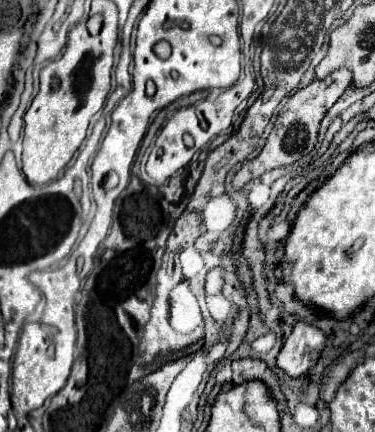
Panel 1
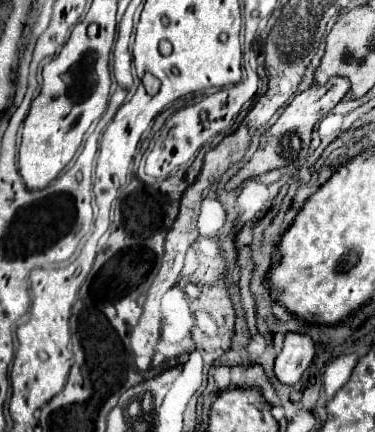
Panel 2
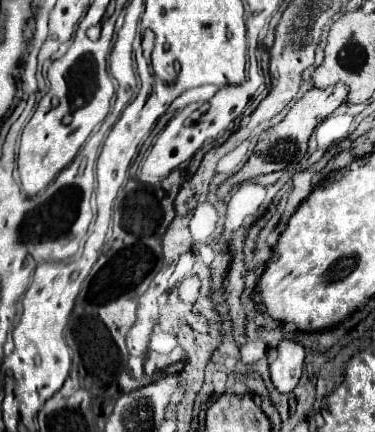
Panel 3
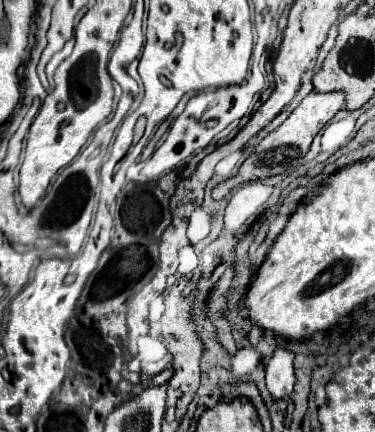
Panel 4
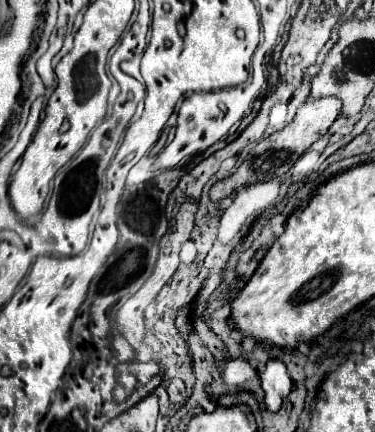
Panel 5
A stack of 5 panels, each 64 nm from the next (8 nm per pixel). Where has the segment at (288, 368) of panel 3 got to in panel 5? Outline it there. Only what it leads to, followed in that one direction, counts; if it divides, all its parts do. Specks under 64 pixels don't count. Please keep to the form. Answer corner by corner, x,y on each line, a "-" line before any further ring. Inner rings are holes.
270,360
266,370
260,374
262,388
264,388
264,404
266,410
276,416
284,398
290,394
292,380
286,372
286,366
280,360

